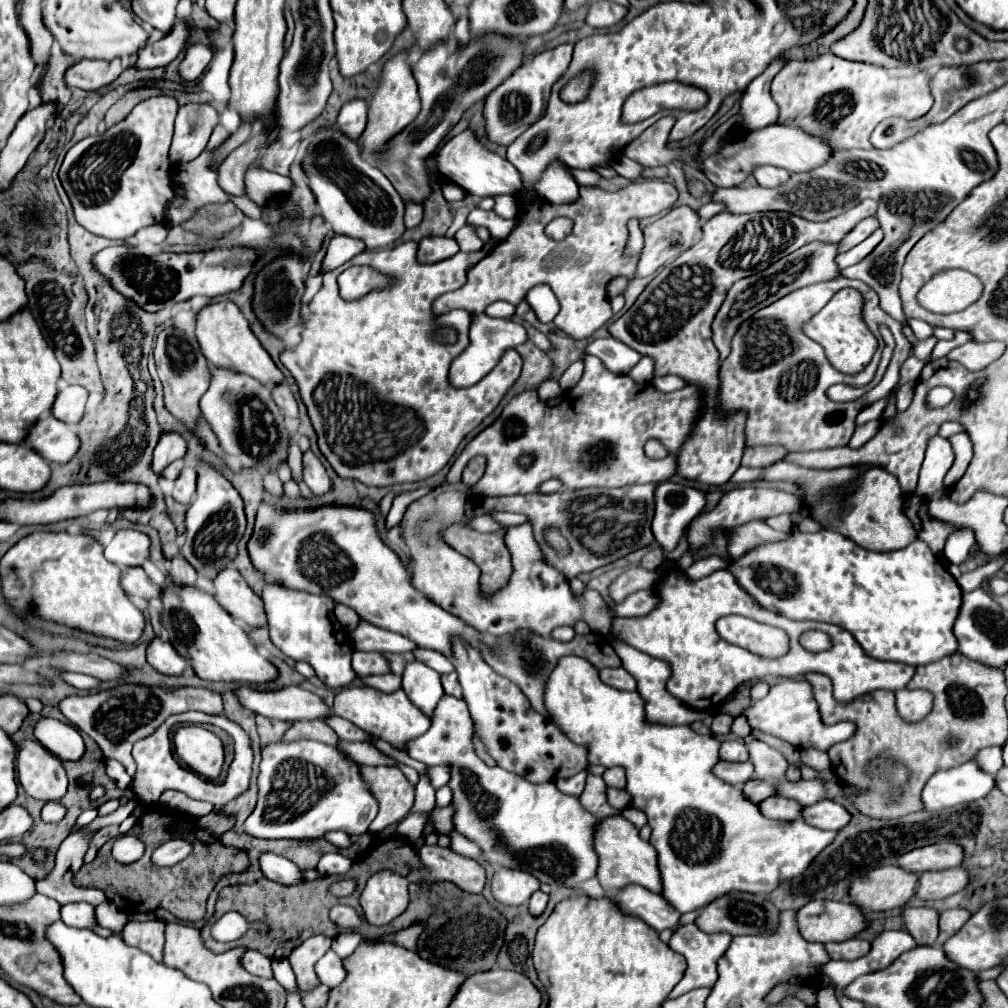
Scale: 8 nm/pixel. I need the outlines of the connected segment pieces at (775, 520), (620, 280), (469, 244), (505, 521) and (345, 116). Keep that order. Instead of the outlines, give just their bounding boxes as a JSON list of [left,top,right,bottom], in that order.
[[764,515,792,533],[608,277,628,297],[454,223,482,251],[492,513,528,527],[334,99,366,139]]

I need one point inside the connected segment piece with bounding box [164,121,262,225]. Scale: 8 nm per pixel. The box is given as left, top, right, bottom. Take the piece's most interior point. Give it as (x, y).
(198, 180)

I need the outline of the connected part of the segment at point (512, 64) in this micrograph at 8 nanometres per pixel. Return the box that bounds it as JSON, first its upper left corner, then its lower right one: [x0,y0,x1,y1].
[376,33,524,203]

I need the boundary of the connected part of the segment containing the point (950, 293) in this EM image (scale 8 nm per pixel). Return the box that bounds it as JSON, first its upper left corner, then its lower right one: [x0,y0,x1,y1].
[918,271,982,313]

